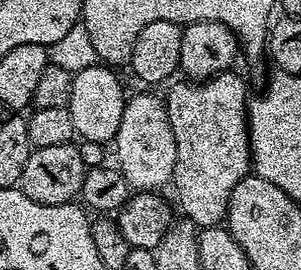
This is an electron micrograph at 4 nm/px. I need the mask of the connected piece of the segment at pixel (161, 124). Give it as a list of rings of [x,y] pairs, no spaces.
[[[140,90],[137,96],[129,95],[124,101],[122,126],[114,141],[116,160],[120,173],[126,178],[129,189],[136,192],[155,192],[167,189],[172,182],[176,147],[174,130],[170,130],[168,105],[163,99],[151,96],[151,91]]]

